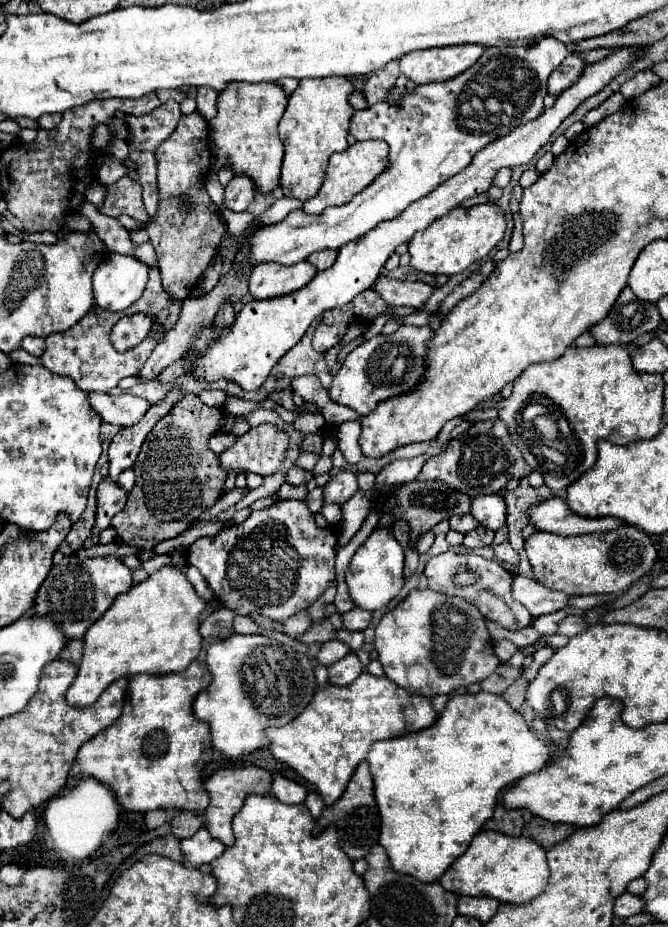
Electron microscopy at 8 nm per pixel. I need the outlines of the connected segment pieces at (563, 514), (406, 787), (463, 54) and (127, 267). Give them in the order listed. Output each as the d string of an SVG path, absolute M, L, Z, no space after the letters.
M550 497L544 501L538 501L526 509L528 523L534 525L538 531L546 533L558 533L558 535L582 535L582 533L594 533L594 531L610 531L618 525L622 525L622 519L606 517L606 519L588 519L572 513L564 499Z
M480 691L476 695L452 695L450 701L446 703L444 711L438 715L436 723L426 727L426 729L420 729L420 731L414 731L410 735L404 735L404 737L392 737L392 739L382 739L382 741L376 741L370 751L368 751L368 765L370 765L370 771L372 771L372 777L374 777L374 797L376 797L376 803L378 803L378 811L380 811L380 845L386 847L388 851L388 857L390 857L390 863L392 863L392 869L398 871L398 873L406 873L406 875L412 875L412 877L418 877L420 881L438 881L442 877L442 873L452 865L452 861L456 857L460 857L472 837L482 829L484 821L490 819L494 815L494 807L496 807L496 801L498 801L498 793L512 781L528 775L528 773L534 773L538 769L544 767L544 763L548 761L550 757L550 749L546 745L546 741L538 739L534 735L534 731L528 727L526 719L522 717L520 711L512 709L510 703L506 703L500 695L494 695L494 693L486 693L486 691Z
M460 45L408 53L400 59L400 71L404 77L414 81L414 85L444 81L472 67L482 53L482 45Z
M110 253L92 277L96 305L106 311L122 311L136 303L148 283L150 267L136 257Z

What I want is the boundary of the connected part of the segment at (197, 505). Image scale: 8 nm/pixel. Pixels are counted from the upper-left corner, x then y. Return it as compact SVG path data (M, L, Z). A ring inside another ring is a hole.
M190 393L146 435L132 467L136 473L136 485L128 493L126 507L112 519L112 527L126 545L138 547L140 553L146 553L160 541L176 537L192 527L198 517L220 499L228 471L220 467L218 457L208 447L208 439L220 431L222 421L222 407L208 407Z

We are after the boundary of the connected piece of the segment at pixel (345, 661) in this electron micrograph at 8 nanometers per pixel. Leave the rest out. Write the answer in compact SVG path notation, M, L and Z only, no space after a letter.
M348 653L346 657L342 657L340 661L336 661L334 665L328 667L328 679L334 685L350 685L358 675L362 673L362 665L356 653Z

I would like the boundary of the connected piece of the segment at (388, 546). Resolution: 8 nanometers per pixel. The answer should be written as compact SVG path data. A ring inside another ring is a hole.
M376 529L362 547L356 549L348 571L346 571L346 583L348 583L348 595L354 601L356 607L366 609L366 611L376 611L388 605L390 599L398 595L402 589L404 577L402 577L402 567L404 567L404 549L402 545L394 539L392 529Z

